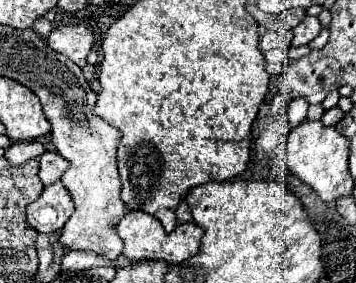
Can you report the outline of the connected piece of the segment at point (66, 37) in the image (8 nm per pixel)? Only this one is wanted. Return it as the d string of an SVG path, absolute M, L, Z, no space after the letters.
M59 26L49 34L47 44L83 68L87 66L87 54L93 48L93 34L85 26Z

